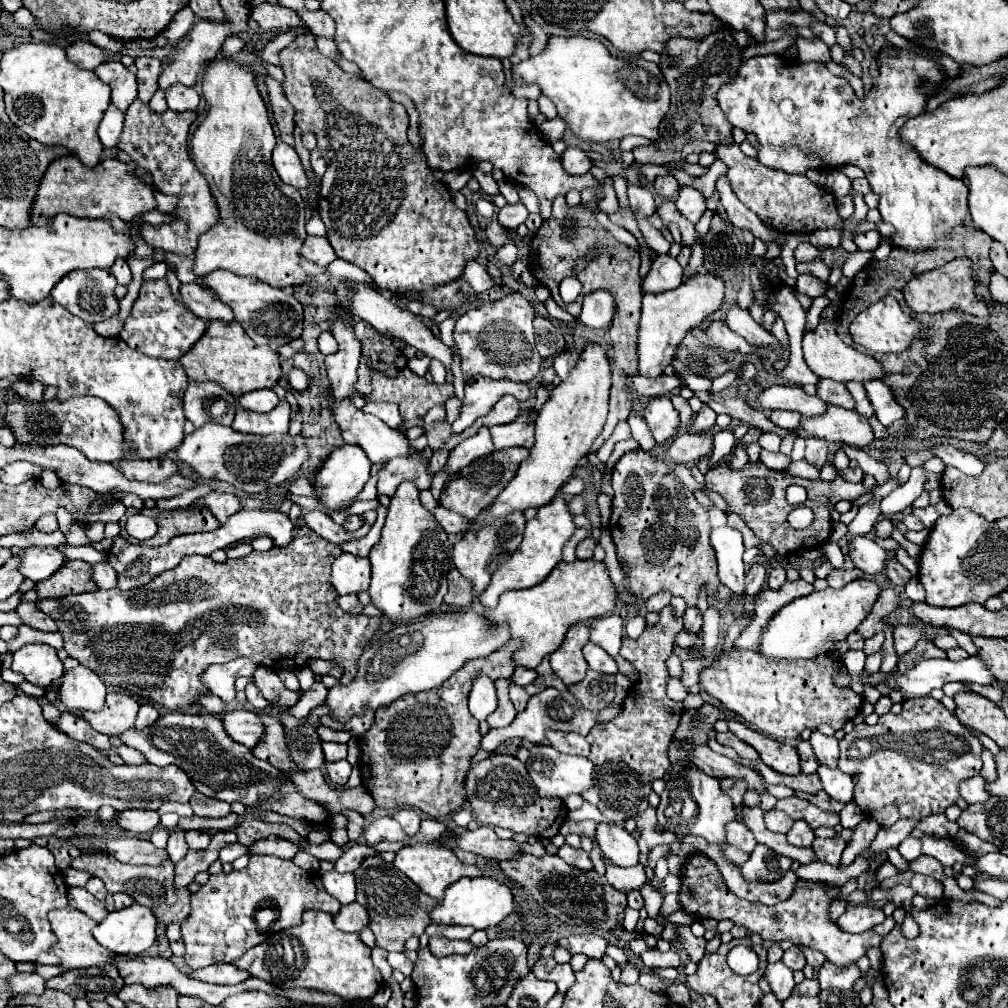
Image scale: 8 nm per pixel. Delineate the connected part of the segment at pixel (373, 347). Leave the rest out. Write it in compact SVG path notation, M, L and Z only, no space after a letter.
M358 320L354 324L354 334L362 342L362 358L358 366L358 384L356 390L366 396L370 394L370 372L380 370L388 376L396 376L406 366L406 356L398 350L390 338L378 334L370 324Z

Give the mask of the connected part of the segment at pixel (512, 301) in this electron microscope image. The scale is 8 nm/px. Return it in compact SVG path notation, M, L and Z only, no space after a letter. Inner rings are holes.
M512 292L496 302L488 302L486 306L468 310L456 322L454 342L460 352L460 366L464 374L464 384L470 384L474 376L484 378L508 378L514 382L530 382L540 374L542 358L534 344L534 322L536 310L532 304L520 294ZM492 318L502 318L500 324L492 330Z

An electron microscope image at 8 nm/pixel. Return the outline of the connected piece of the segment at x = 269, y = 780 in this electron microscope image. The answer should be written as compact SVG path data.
M168 712L158 718L158 722L144 730L126 730L120 734L122 742L144 752L146 760L156 766L174 764L182 768L190 780L194 780L194 788L204 796L218 798L224 802L242 802L248 808L266 802L270 796L280 796L278 786L288 780L288 774L276 770L272 764L258 760L250 748L230 740L226 730L222 728L222 720L212 714L184 714L184 712Z

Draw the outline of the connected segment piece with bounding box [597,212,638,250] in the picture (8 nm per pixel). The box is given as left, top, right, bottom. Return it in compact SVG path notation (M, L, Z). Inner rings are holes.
M598 212L597 220L600 224L602 224L611 234L614 235L614 238L619 242L626 244L626 246L630 246L630 248L636 248L638 250L638 240L625 230L624 228L613 224L609 219L606 213Z

